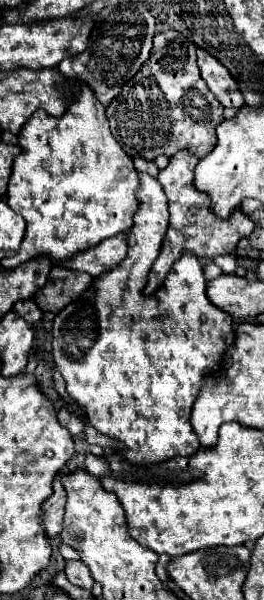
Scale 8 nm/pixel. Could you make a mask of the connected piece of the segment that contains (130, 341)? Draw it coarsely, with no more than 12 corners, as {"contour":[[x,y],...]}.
{"contour":[[139,174],[125,262],[53,320],[53,360],[119,458],[201,446],[235,346],[183,254],[143,296],[167,198]]}

